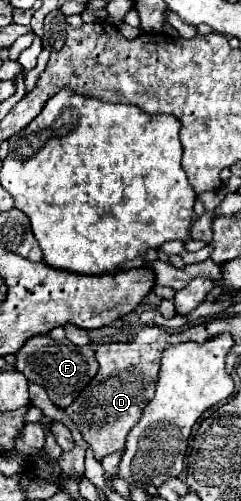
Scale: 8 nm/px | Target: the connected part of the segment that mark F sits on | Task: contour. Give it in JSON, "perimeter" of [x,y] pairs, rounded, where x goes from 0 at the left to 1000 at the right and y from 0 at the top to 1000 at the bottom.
{"perimeter":[[[141,669],[100,685],[100,693],[66,705],[66,725],[75,741],[100,745],[100,752],[124,764],[158,764],[191,776],[207,800],[232,812],[274,816],[299,808],[299,800],[324,792],[324,784],[373,764],[373,756],[398,749],[398,713],[382,693],[324,693],[299,689],[299,681],[216,681],[199,669]]]}

